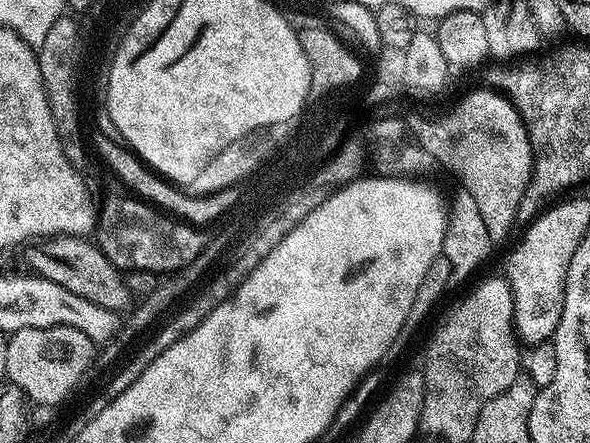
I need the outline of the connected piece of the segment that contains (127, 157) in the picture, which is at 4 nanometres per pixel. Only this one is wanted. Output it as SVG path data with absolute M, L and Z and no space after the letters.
M101 135L96 137L96 141L98 154L105 159L106 166L129 187L126 189L132 195L194 226L205 226L205 223L215 221L215 214L223 206L234 200L234 191L230 191L227 188L219 189L217 192L212 192L209 195L190 196L188 193L181 191L166 177L154 172L136 152L130 150L124 143Z

